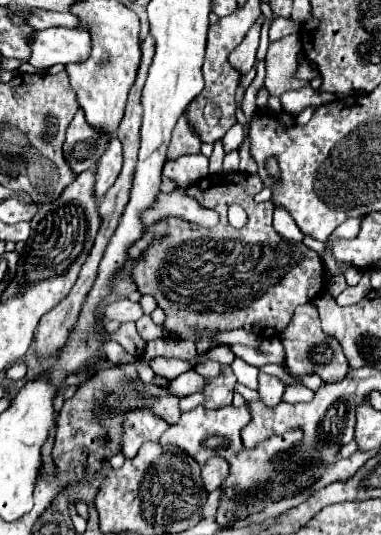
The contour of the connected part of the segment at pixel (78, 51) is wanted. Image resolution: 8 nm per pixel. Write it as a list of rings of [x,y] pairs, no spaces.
[[[49,27],[43,31],[33,31],[29,47],[29,65],[33,65],[35,69],[49,69],[57,63],[67,65],[85,61],[89,53],[89,33],[87,29]]]

